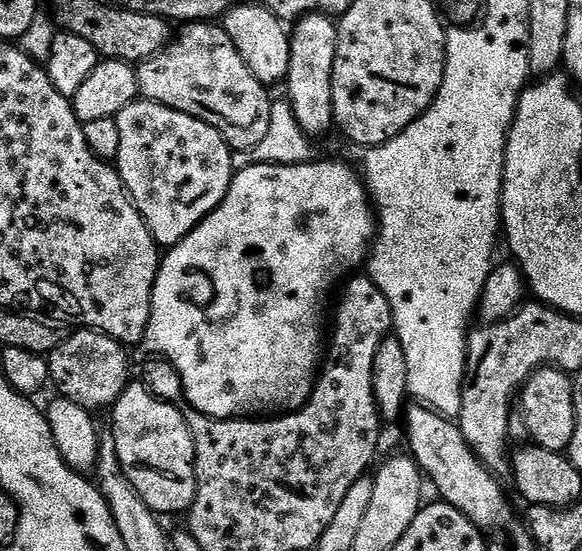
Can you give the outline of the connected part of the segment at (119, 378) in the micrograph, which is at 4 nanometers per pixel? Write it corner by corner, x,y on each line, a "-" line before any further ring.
91,330
73,331
68,340
62,342
62,346
58,346
46,357
51,387
56,387
63,399
78,402
78,406
83,408
111,409
130,383
128,352
129,349
113,336

